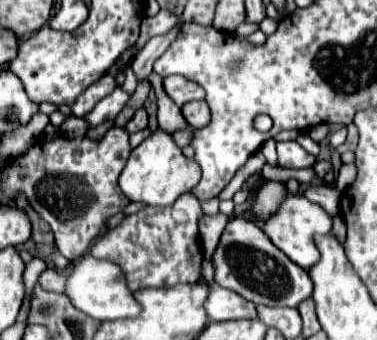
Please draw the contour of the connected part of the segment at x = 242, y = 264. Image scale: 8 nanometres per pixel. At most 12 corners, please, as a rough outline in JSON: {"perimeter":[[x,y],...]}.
{"perimeter":[[252,220],[228,222],[214,280],[254,304],[312,296],[296,266]]}

